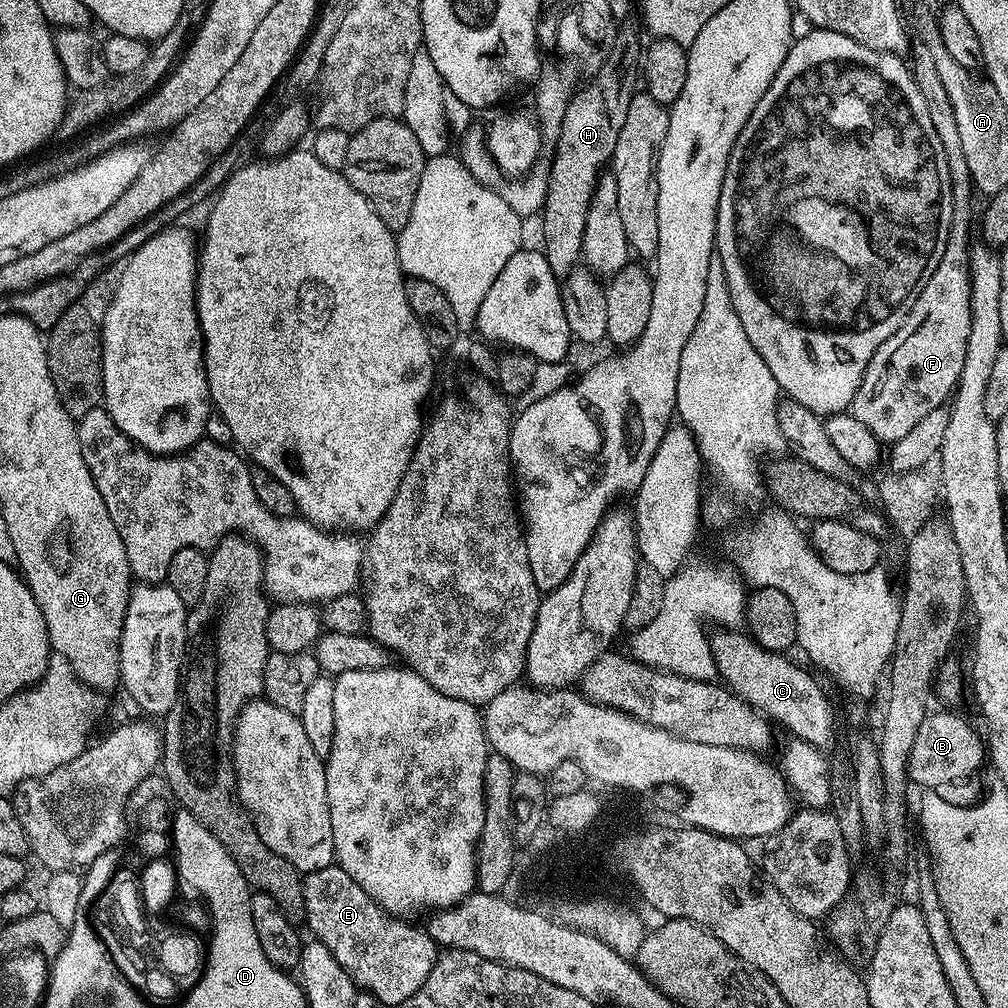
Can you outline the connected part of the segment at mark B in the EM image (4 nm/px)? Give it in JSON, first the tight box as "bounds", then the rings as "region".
{"bounds":[908,710,986,790],"region":[[[952,710],[929,711],[922,726],[918,726],[918,735],[914,737],[914,746],[910,746],[908,759],[908,778],[914,785],[921,784],[924,790],[940,790],[951,776],[964,776],[967,772],[976,772],[980,763],[986,760],[986,744],[980,736],[960,716]]]}

